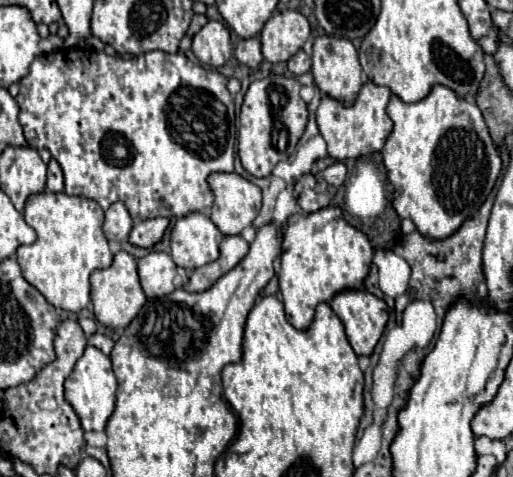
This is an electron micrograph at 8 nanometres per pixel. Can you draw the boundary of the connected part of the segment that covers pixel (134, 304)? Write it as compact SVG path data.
M120 250L114 256L114 262L110 268L92 272L90 284L92 284L90 298L94 304L94 316L100 324L104 324L108 328L126 328L140 314L140 308L146 304L146 294L140 286L136 260L128 252Z

